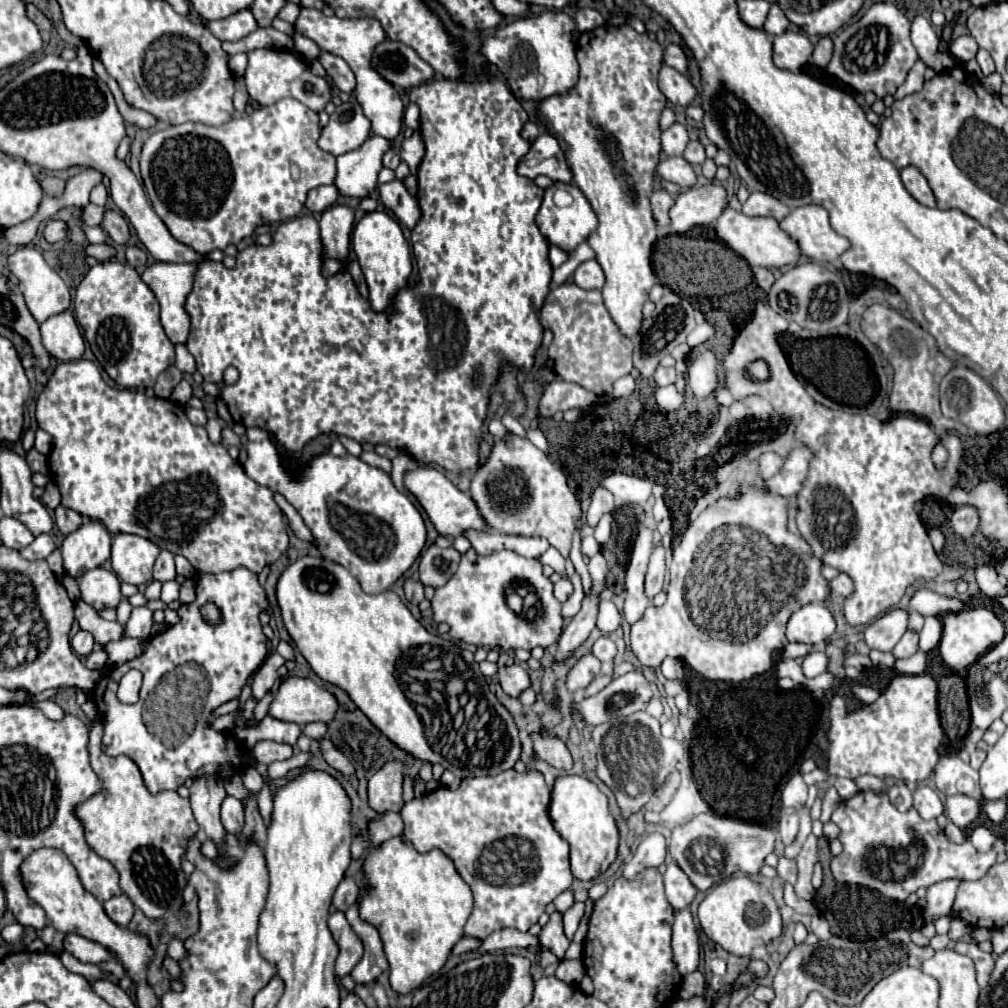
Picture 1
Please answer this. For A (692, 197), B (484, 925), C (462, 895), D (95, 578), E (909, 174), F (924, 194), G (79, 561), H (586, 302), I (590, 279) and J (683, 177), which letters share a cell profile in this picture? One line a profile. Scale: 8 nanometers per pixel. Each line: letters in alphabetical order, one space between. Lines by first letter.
A
B
C
D
E F
G
H
I
J

